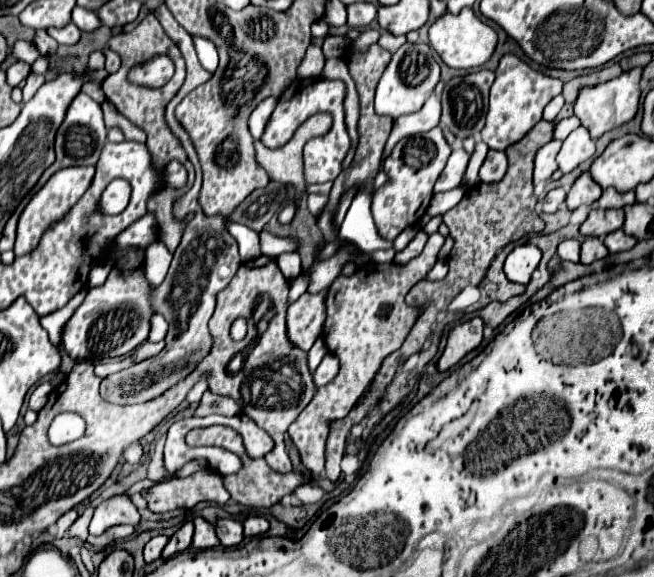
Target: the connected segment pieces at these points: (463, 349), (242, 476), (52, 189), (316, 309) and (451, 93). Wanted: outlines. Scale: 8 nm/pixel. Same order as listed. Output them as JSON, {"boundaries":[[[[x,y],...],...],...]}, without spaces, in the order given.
{"boundaries":[[[[475,317],[467,323],[455,325],[447,335],[447,345],[437,361],[439,371],[447,371],[451,365],[459,363],[469,351],[473,351],[483,339],[483,319]]],[[[241,453],[241,459],[243,459],[243,469],[223,479],[227,491],[231,493],[231,499],[235,499],[241,505],[267,509],[277,501],[281,501],[297,485],[307,481],[297,471],[285,475],[275,473],[273,469],[269,469],[265,459],[251,459],[245,453]]],[[[83,165],[65,167],[53,173],[51,179],[29,199],[29,203],[25,205],[17,221],[17,239],[15,239],[13,253],[19,257],[33,251],[37,247],[37,241],[41,239],[41,233],[45,231],[45,225],[49,221],[57,221],[57,217],[65,217],[65,213],[75,205],[75,201],[85,193],[91,179],[93,179],[93,167],[83,167]]],[[[327,291],[319,293],[303,293],[295,303],[289,305],[287,311],[287,329],[289,339],[299,349],[309,349],[309,323],[325,321],[325,297]]],[[[481,69],[463,77],[453,77],[445,83],[441,97],[441,127],[447,127],[459,141],[465,137],[477,137],[485,125],[485,109],[489,103],[489,85],[493,83],[493,71]]]]}

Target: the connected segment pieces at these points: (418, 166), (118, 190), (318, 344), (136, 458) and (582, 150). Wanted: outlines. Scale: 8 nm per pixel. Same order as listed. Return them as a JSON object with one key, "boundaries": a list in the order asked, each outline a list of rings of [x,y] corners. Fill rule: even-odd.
{"boundaries":[[[[441,127],[401,139],[393,147],[391,155],[383,163],[387,183],[375,191],[373,205],[371,205],[373,219],[375,219],[375,225],[381,233],[381,237],[393,241],[405,227],[417,223],[417,211],[419,211],[419,217],[425,213],[425,205],[429,205],[429,201],[431,201],[433,185],[435,185],[437,177],[441,175],[441,169],[445,167],[449,153],[451,153],[451,147],[443,137]]],[[[111,181],[101,195],[100,209],[107,215],[117,215],[121,213],[127,203],[129,203],[129,195],[131,195],[131,185],[125,181]]],[[[319,337],[319,339],[313,343],[311,351],[309,351],[309,369],[311,369],[311,371],[317,369],[317,365],[321,363],[321,359],[323,359],[325,353],[327,353],[327,345],[323,343],[323,337]]],[[[133,443],[131,447],[127,447],[127,449],[123,451],[123,459],[125,459],[127,463],[131,463],[131,465],[137,465],[137,463],[141,461],[141,457],[143,457],[143,449],[141,449],[141,445],[137,445],[137,443]]],[[[581,125],[575,131],[571,131],[569,137],[563,141],[561,151],[557,153],[557,165],[563,173],[569,173],[579,163],[593,157],[593,153],[595,153],[595,141],[589,137],[589,131]]]]}

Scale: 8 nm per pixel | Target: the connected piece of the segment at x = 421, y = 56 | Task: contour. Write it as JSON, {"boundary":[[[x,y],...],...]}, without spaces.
{"boundary":[[[403,43],[393,55],[383,71],[377,91],[375,91],[375,111],[379,115],[389,115],[393,119],[405,115],[405,113],[415,113],[423,107],[425,99],[433,93],[435,85],[439,83],[439,63],[433,59],[433,53],[427,43]]]}

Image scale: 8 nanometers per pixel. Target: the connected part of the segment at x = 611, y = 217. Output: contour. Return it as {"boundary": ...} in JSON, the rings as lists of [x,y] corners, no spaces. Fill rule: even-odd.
{"boundary":[[[591,209],[589,217],[581,225],[583,237],[605,237],[607,233],[621,229],[625,221],[623,209]]]}

